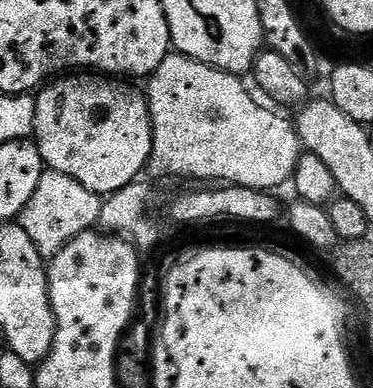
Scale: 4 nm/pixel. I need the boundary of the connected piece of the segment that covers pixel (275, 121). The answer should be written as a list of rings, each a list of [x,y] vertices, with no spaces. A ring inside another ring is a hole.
[[[167,56],[146,81],[145,95],[153,126],[151,161],[146,171],[155,176],[184,176],[187,180],[222,182],[227,186],[260,190],[279,190],[275,188],[286,180],[288,183],[294,177],[301,155],[299,133],[290,119],[275,113],[278,111],[274,107],[262,108],[243,82],[232,72],[222,72],[188,56]]]

